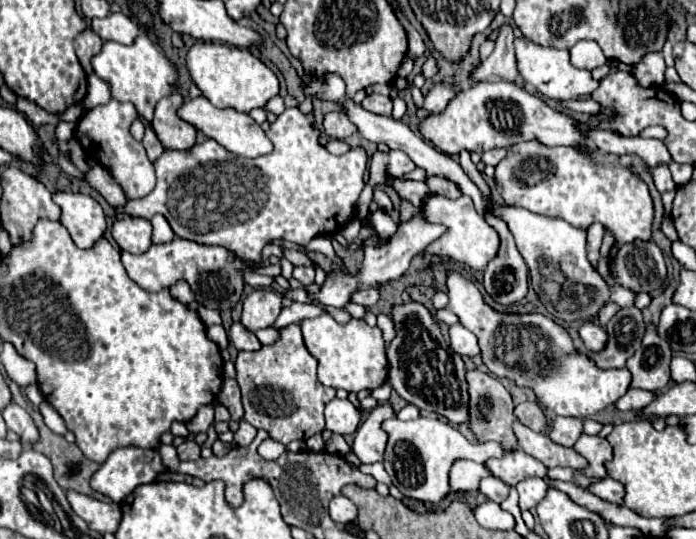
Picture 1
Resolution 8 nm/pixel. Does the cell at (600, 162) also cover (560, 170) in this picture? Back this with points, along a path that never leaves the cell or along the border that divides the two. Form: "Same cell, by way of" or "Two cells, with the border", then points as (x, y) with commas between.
Same cell, by way of (580, 162)

